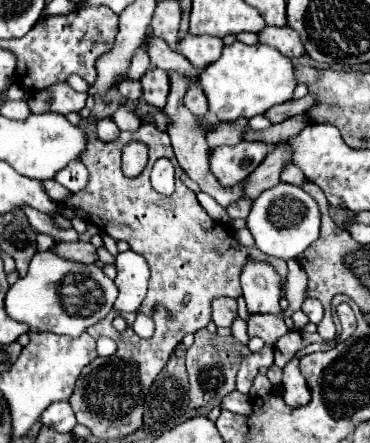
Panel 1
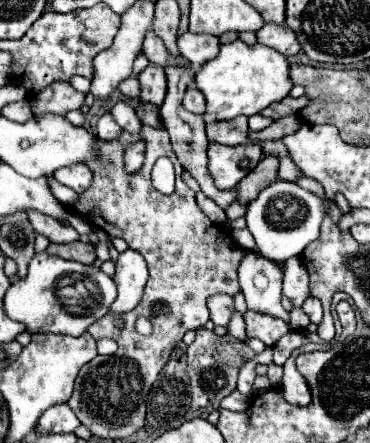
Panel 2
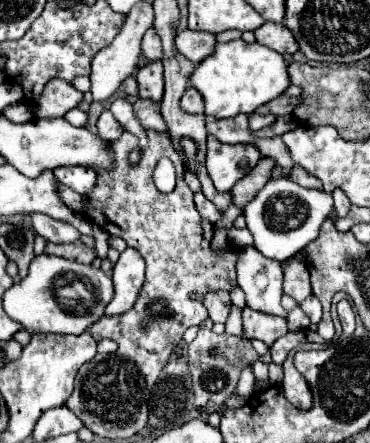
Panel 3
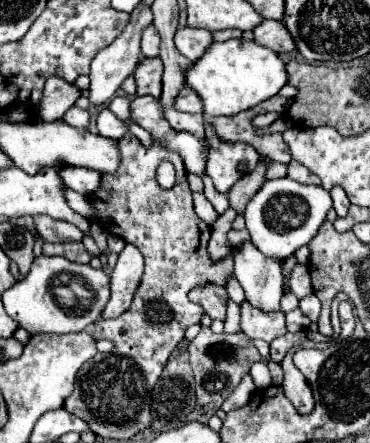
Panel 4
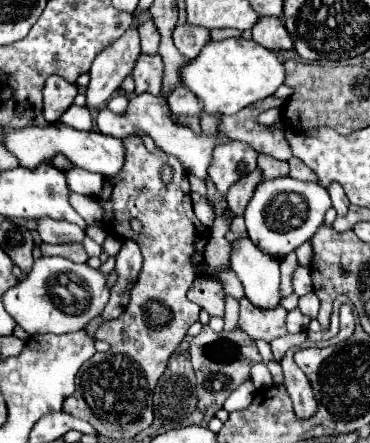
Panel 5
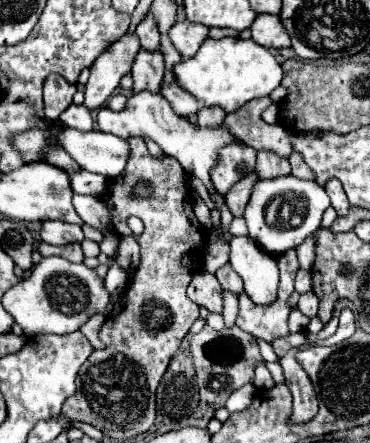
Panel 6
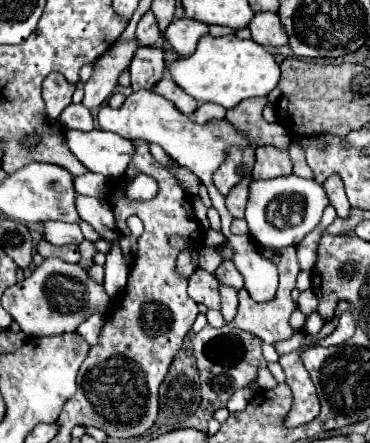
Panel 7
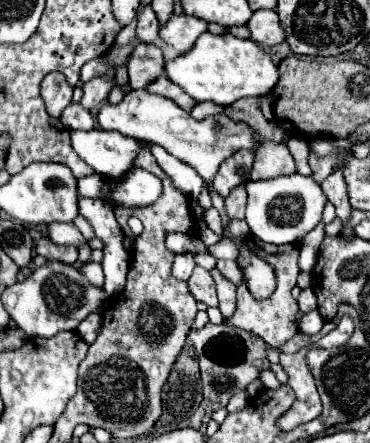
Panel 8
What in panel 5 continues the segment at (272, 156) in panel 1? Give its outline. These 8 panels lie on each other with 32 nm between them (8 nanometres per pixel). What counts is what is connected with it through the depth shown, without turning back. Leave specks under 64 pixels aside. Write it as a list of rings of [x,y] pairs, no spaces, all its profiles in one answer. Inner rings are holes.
[[[256,168],[254,172],[250,172],[248,176],[240,178],[226,194],[226,202],[228,202],[228,210],[234,214],[234,216],[242,216],[244,214],[244,208],[248,204],[248,200],[252,198],[252,192],[256,188],[256,184],[262,182],[262,176],[260,176],[260,170]]]

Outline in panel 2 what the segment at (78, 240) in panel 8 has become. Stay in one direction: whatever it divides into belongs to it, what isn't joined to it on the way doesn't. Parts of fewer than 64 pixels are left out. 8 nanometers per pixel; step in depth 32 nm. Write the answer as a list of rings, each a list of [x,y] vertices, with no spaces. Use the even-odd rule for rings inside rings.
[[[28,212],[30,224],[34,226],[34,230],[42,236],[46,236],[50,242],[76,242],[78,240],[78,232],[72,226],[60,224],[56,218],[50,218],[46,214],[40,212]]]

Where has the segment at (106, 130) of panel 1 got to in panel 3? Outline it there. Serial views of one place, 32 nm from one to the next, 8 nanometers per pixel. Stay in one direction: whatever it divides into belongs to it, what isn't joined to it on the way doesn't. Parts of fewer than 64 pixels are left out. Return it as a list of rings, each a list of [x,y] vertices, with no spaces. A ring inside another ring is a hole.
[[[104,110],[98,118],[98,136],[104,140],[118,140],[120,134],[124,134],[122,124],[114,118],[110,110]]]

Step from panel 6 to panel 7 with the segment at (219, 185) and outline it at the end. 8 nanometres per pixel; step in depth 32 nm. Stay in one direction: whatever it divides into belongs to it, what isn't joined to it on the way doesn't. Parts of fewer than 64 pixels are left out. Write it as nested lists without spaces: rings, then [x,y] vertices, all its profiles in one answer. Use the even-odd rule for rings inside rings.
[[[232,148],[226,156],[226,162],[214,172],[214,184],[220,190],[220,194],[228,194],[230,188],[234,188],[244,176],[250,176],[254,166],[254,148]]]

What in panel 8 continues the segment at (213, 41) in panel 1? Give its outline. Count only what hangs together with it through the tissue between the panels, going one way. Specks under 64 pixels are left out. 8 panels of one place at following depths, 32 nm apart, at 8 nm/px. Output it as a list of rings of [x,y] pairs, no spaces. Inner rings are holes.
[[[172,14],[168,24],[160,26],[160,38],[170,44],[178,54],[184,54],[192,48],[196,38],[206,32],[206,22],[200,18],[192,18],[188,14]]]

